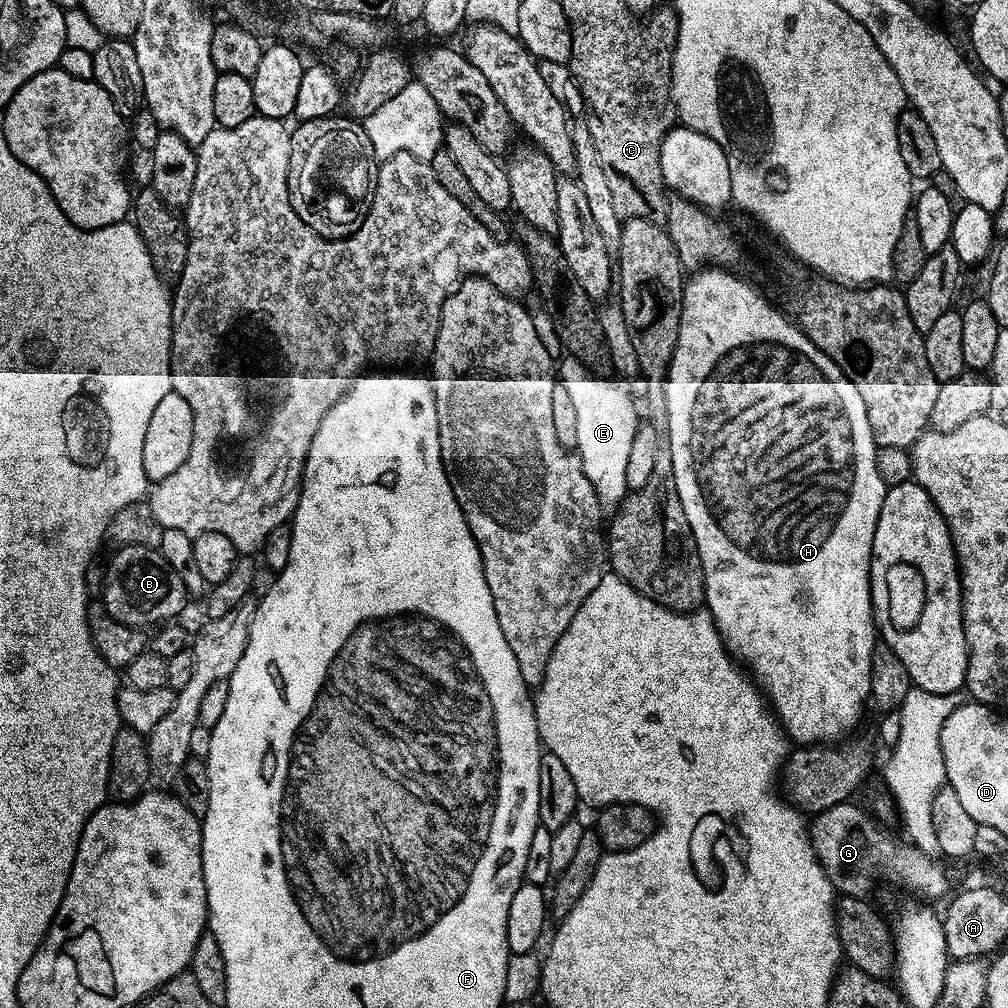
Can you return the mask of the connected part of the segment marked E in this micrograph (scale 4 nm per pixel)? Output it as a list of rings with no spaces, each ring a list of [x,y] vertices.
[[[564,358],[558,364],[558,382],[566,386],[566,394],[578,413],[578,442],[575,451],[580,458],[580,465],[590,478],[598,494],[601,505],[619,505],[629,491],[626,486],[626,461],[630,454],[630,442],[638,427],[638,413],[633,404],[633,397],[620,384],[612,380],[603,380],[585,368],[575,358]]]

